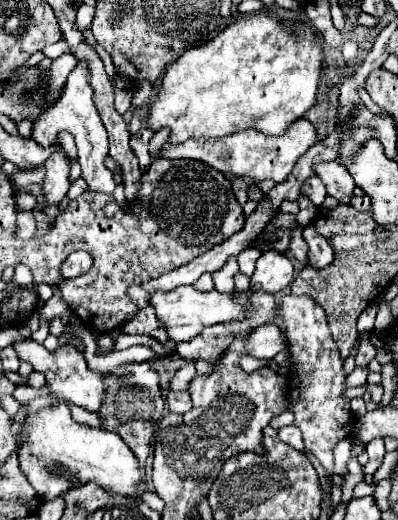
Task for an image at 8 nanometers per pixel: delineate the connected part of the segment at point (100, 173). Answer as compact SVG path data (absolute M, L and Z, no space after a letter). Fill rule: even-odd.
M78 60L74 70L70 72L66 84L64 84L62 98L56 102L54 108L48 108L46 112L42 112L40 118L34 122L32 138L38 144L52 146L58 132L62 132L62 130L70 132L74 136L74 140L76 140L76 146L78 146L78 162L82 166L82 178L86 180L88 190L112 194L114 188L116 188L114 172L110 172L104 166L104 158L108 156L108 136L106 136L106 128L104 128L104 124L100 120L100 114L96 112L96 104L94 104L92 96L94 96L94 90L92 90L90 80L88 80L88 62Z

